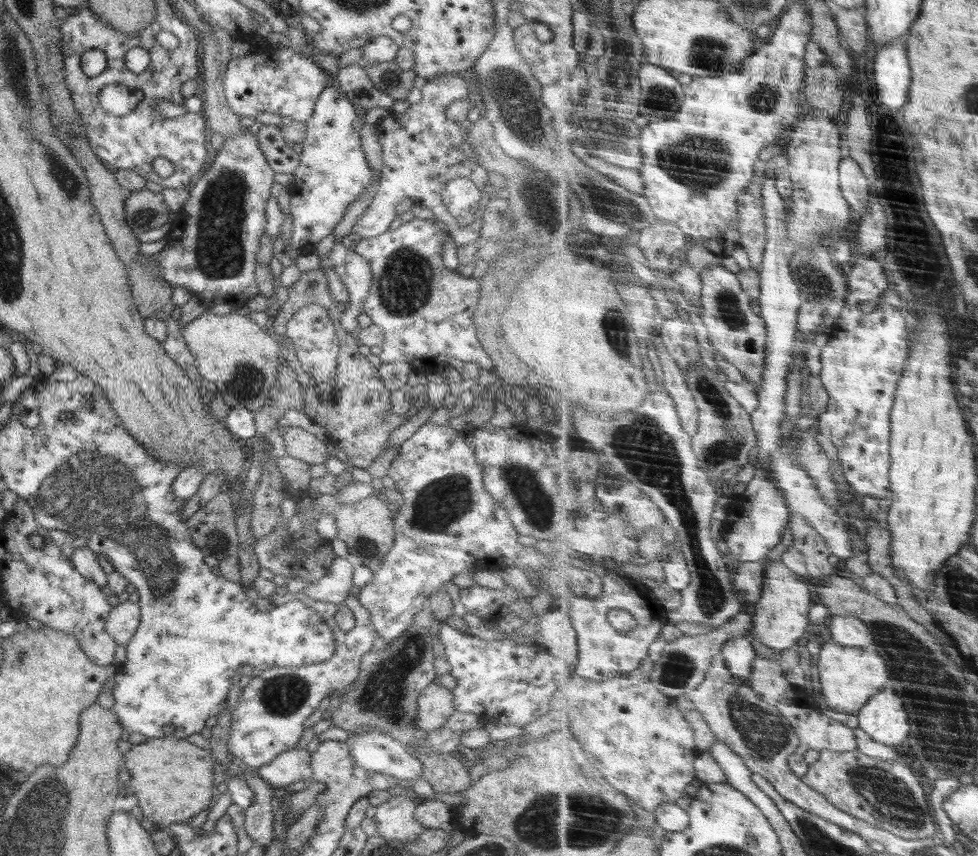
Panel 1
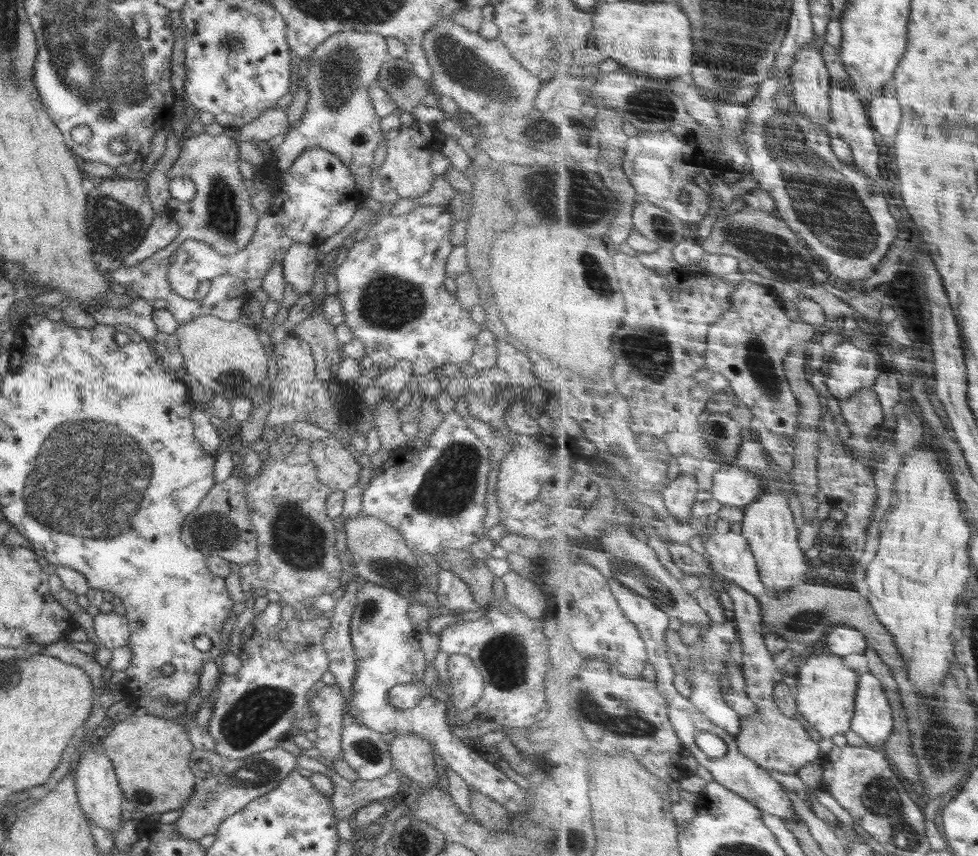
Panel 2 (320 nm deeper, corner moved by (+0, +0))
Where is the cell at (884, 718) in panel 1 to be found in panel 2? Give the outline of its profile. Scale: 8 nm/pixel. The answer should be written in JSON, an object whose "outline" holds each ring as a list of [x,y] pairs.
{"outline":[[[872,672],[864,673],[860,682],[852,730],[863,736],[868,744],[888,741],[896,723],[883,682]]]}

